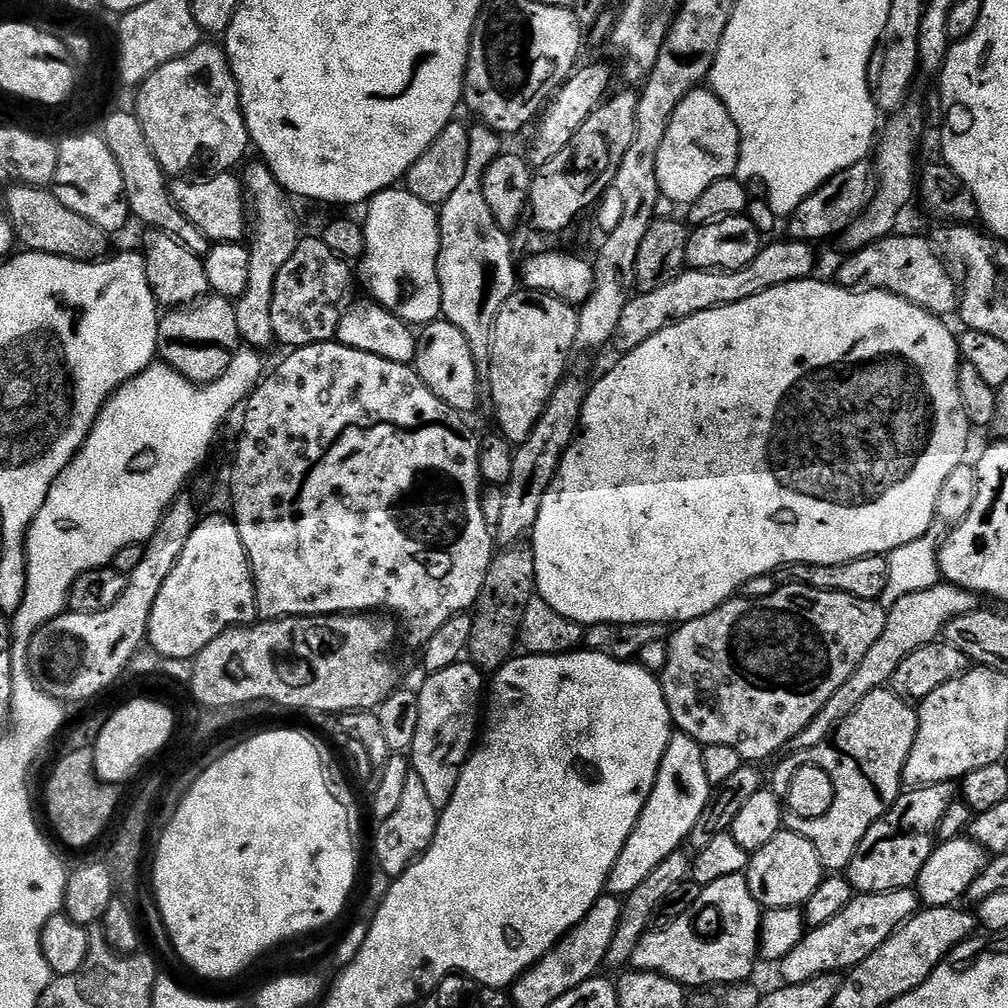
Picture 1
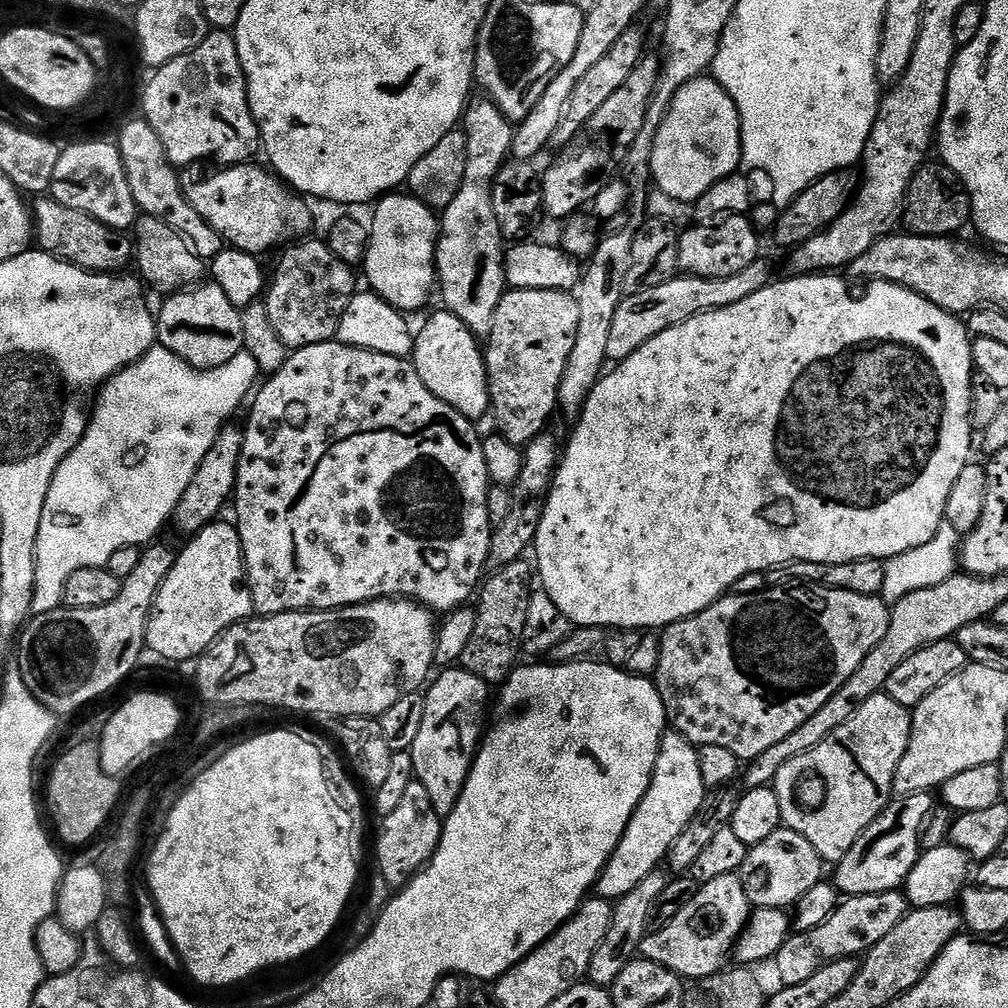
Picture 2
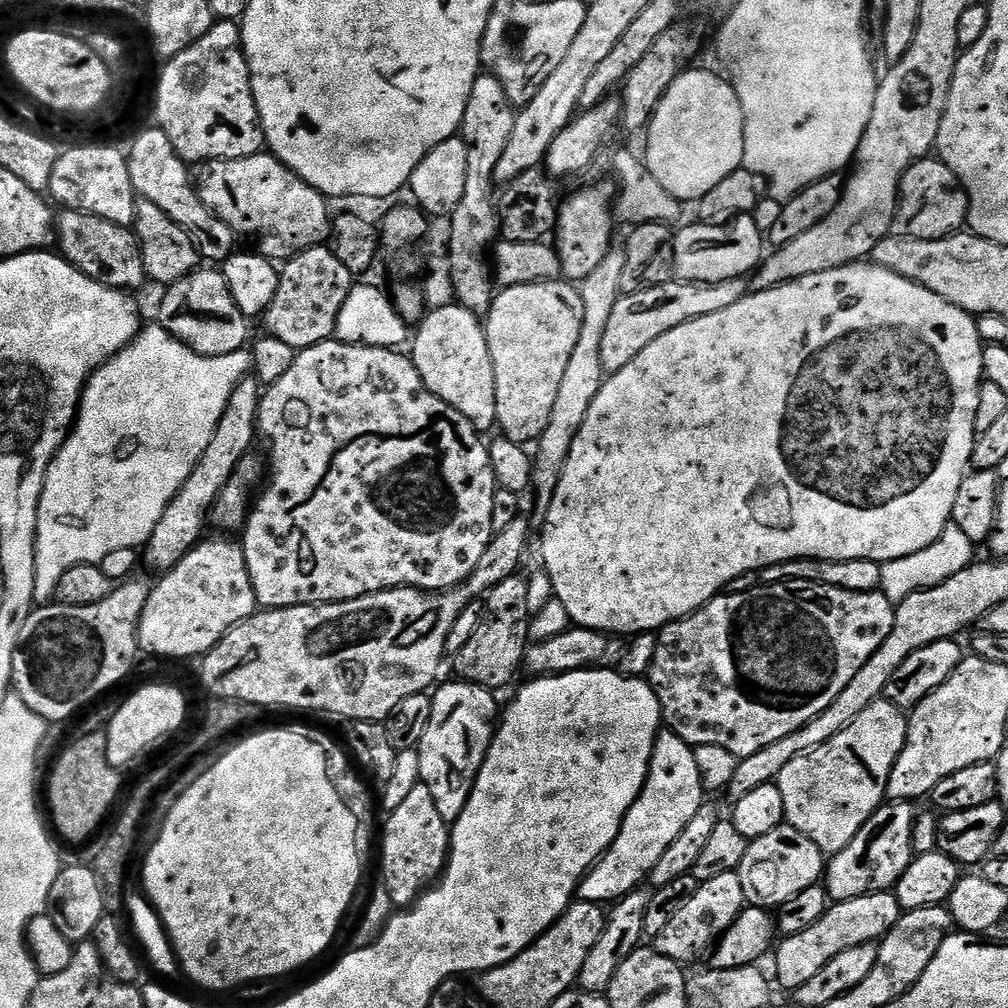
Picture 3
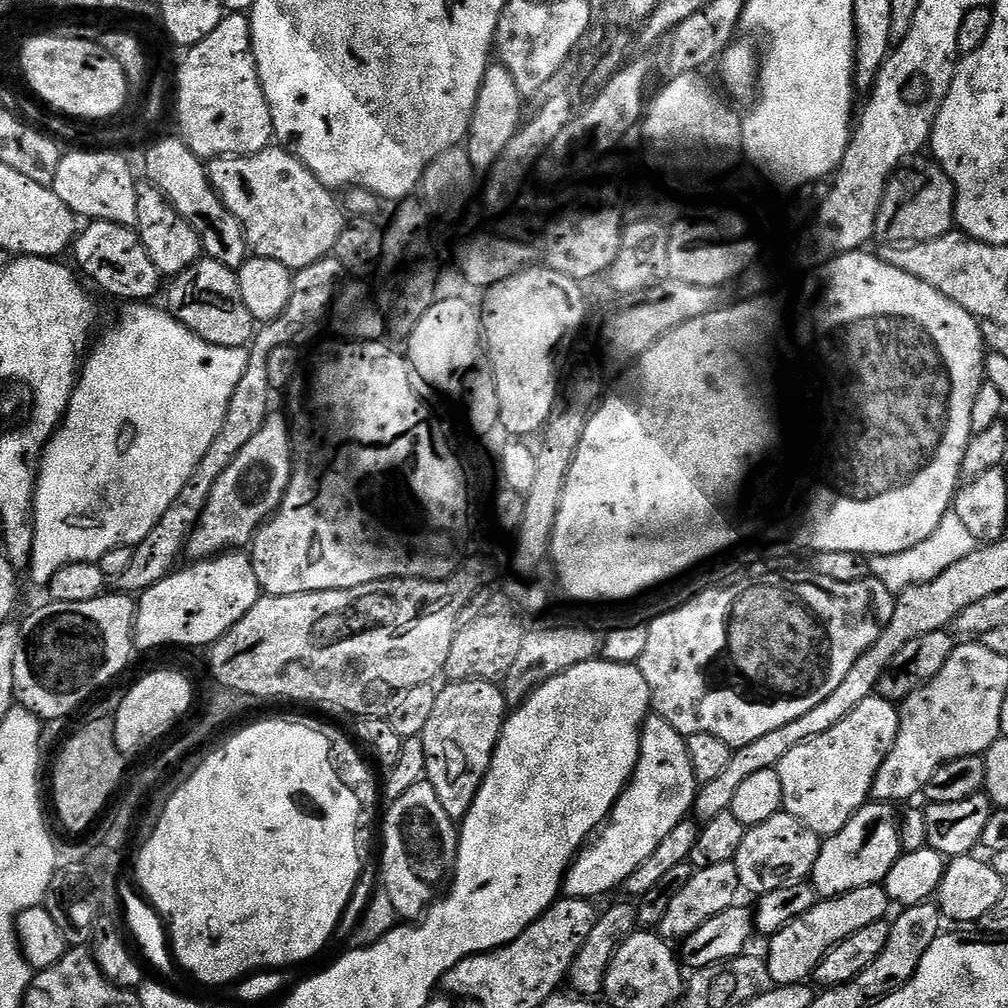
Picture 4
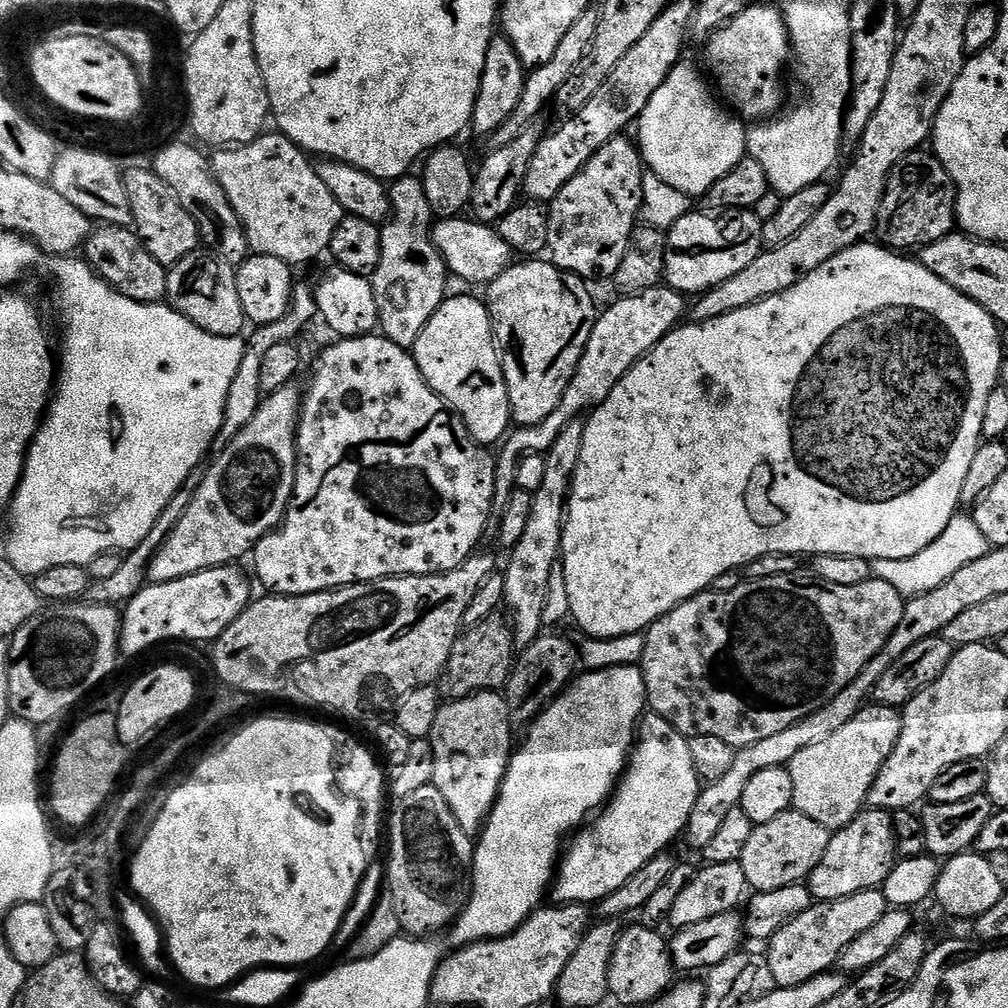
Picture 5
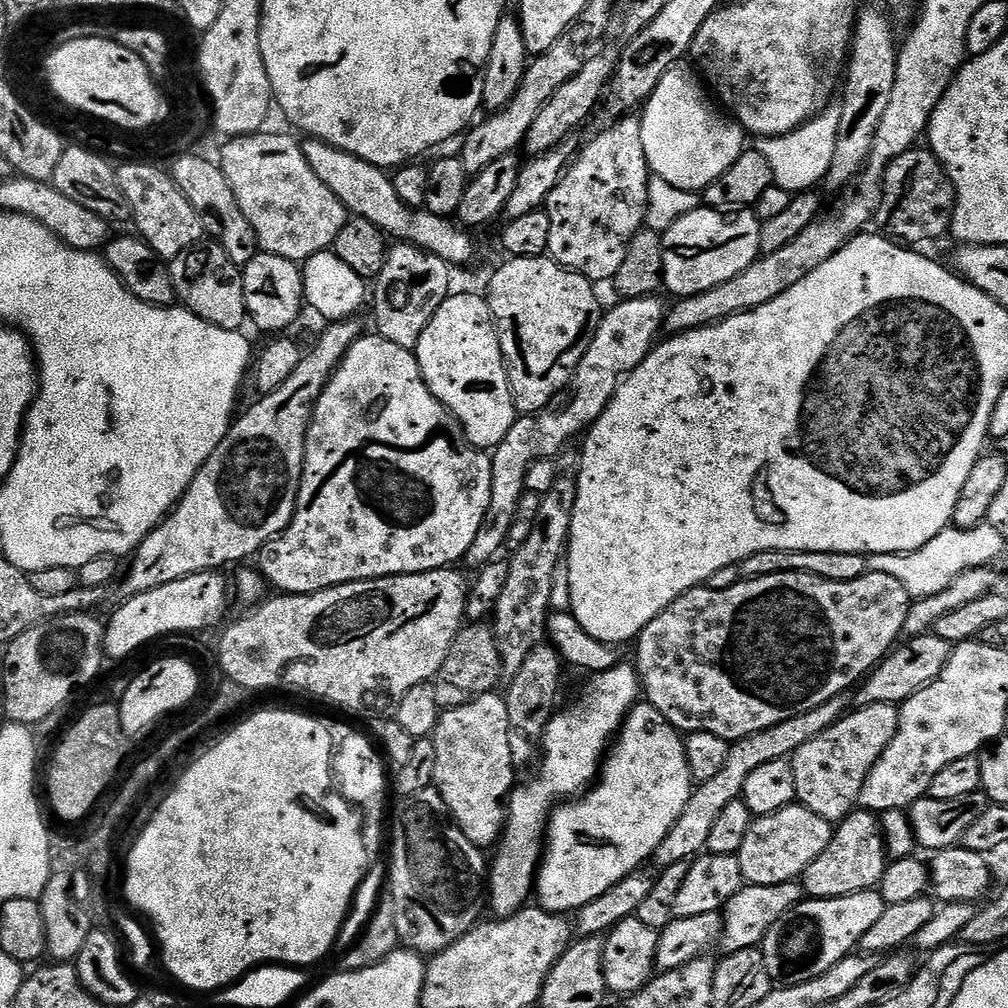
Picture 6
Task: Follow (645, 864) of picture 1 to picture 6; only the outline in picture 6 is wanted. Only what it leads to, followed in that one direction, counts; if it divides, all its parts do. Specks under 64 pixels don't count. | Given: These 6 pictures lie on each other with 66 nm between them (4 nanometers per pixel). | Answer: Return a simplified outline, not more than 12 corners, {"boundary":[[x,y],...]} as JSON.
{"boundary":[[633,704],[553,807],[534,885],[575,913],[637,871],[693,791],[681,733]]}

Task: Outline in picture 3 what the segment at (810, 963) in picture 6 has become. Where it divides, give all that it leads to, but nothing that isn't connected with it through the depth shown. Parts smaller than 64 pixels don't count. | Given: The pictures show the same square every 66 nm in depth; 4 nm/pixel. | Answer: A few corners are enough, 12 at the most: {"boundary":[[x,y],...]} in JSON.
{"boundary":[[895,891],[835,901],[775,945],[774,980],[803,986],[830,958],[883,940]]}

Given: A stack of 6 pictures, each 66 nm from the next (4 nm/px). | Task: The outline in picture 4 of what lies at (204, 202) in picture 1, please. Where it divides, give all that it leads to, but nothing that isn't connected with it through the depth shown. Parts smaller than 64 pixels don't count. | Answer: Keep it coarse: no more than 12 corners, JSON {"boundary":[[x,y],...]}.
{"boundary":[[283,146],[208,177],[252,256],[308,266],[346,223]]}

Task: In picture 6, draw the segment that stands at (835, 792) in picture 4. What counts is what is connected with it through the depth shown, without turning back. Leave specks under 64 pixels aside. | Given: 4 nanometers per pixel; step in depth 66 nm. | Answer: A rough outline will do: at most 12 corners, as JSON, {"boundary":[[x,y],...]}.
{"boundary":[[866,704],[798,746],[796,800],[845,820],[898,730]]}

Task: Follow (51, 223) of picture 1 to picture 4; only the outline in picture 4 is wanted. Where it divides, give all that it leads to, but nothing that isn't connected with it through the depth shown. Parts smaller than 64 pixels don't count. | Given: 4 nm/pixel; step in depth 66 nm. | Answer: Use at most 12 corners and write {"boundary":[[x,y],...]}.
{"boundary":[[135,228],[77,235],[75,267],[106,295],[151,301],[162,283]]}

